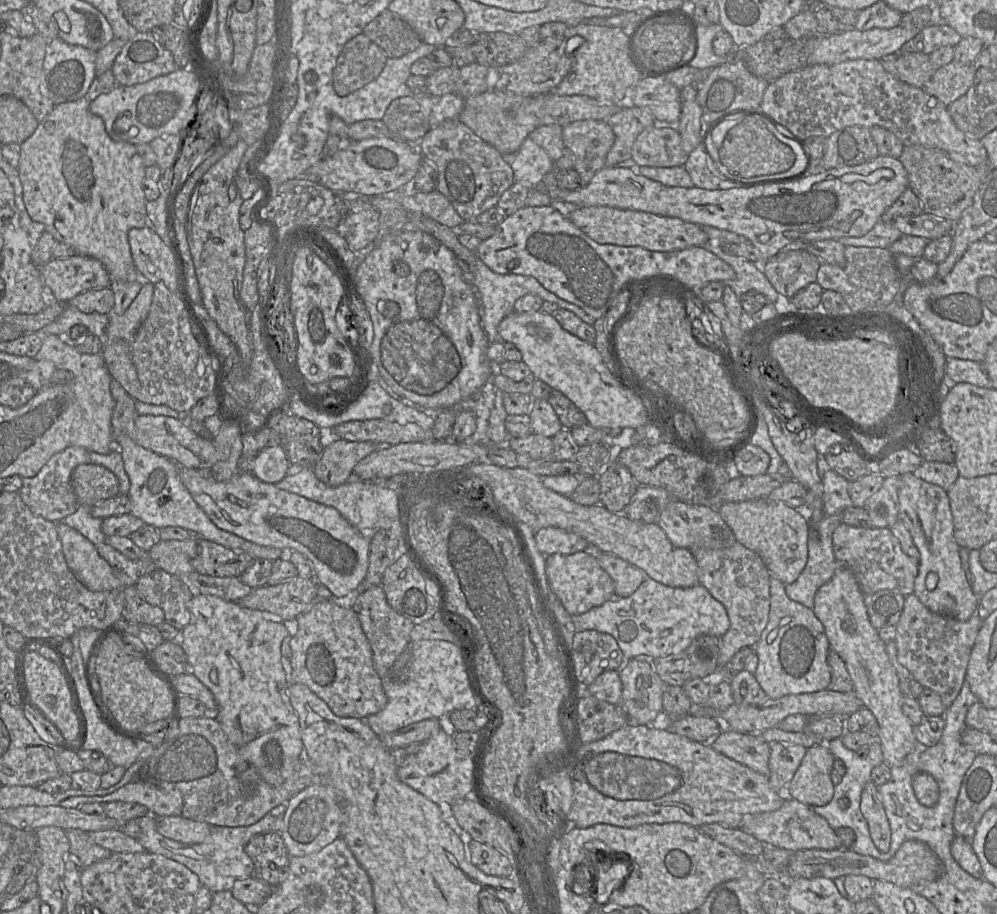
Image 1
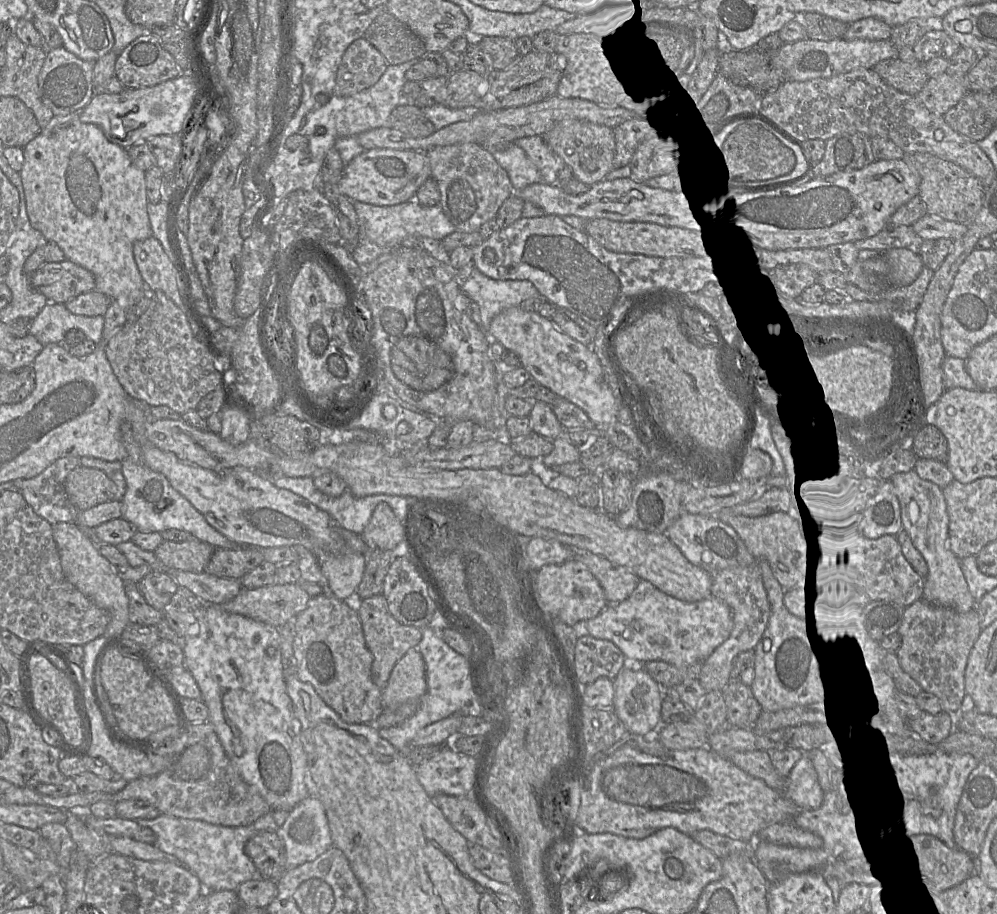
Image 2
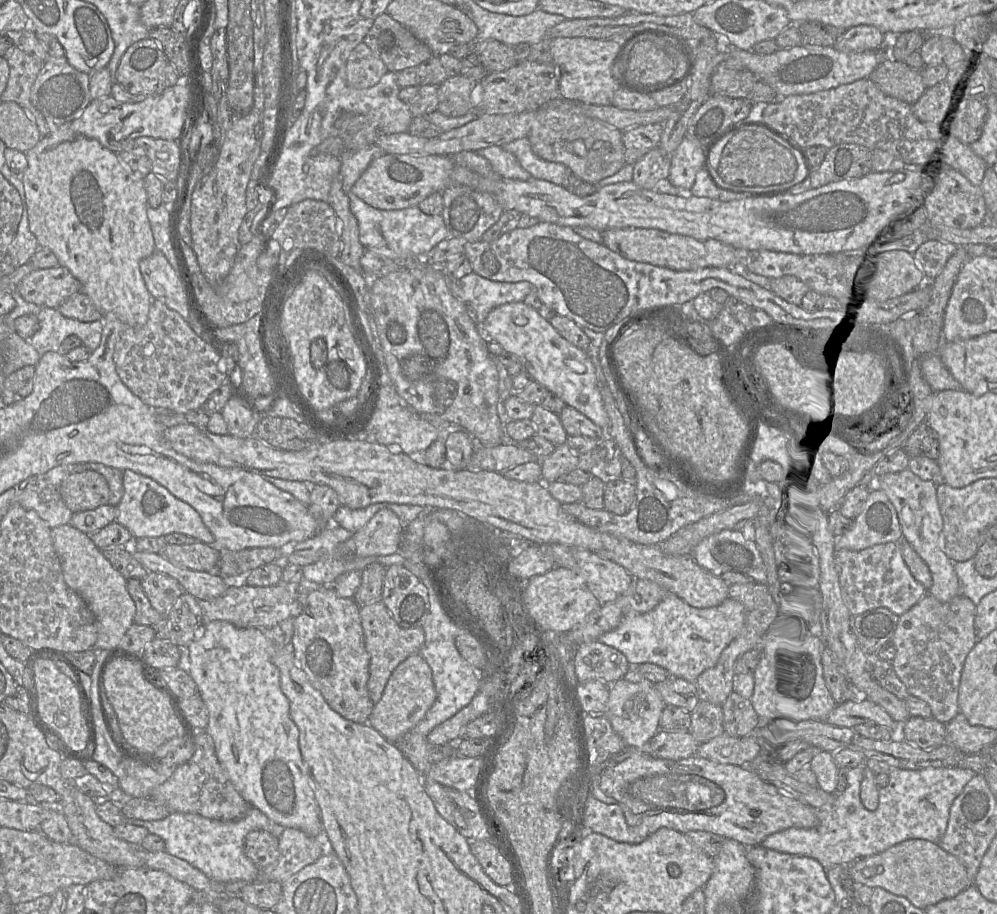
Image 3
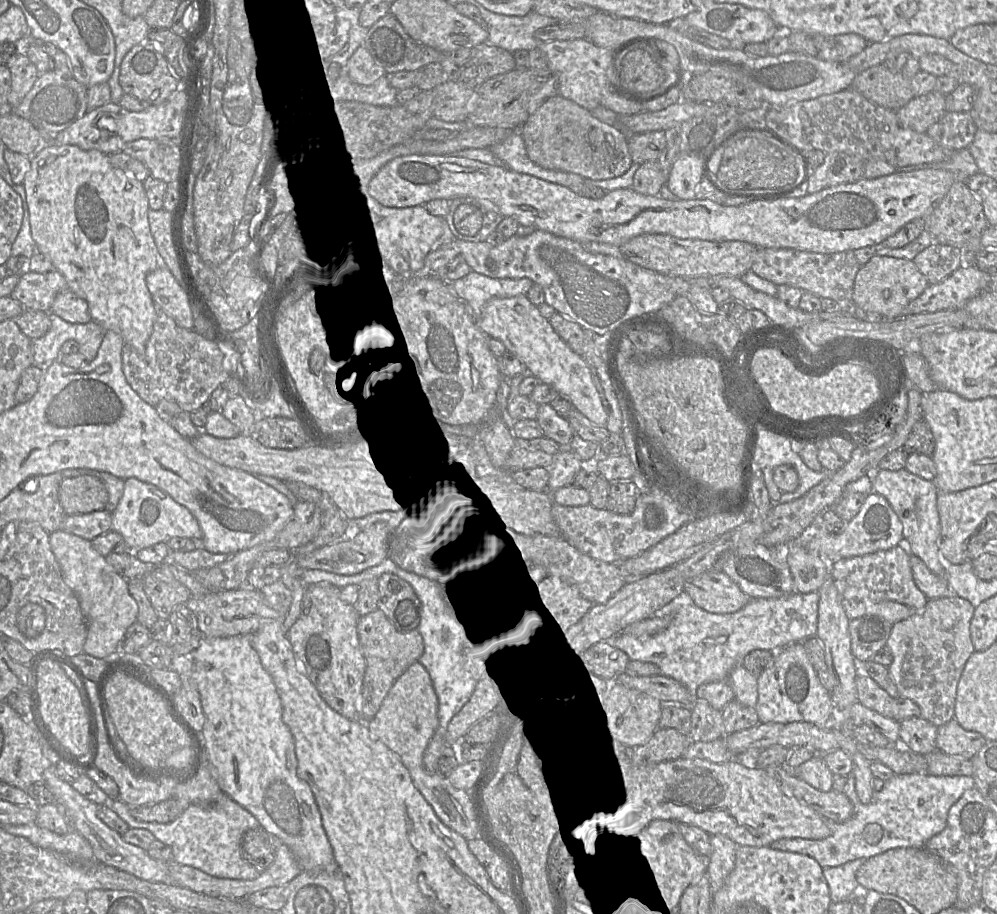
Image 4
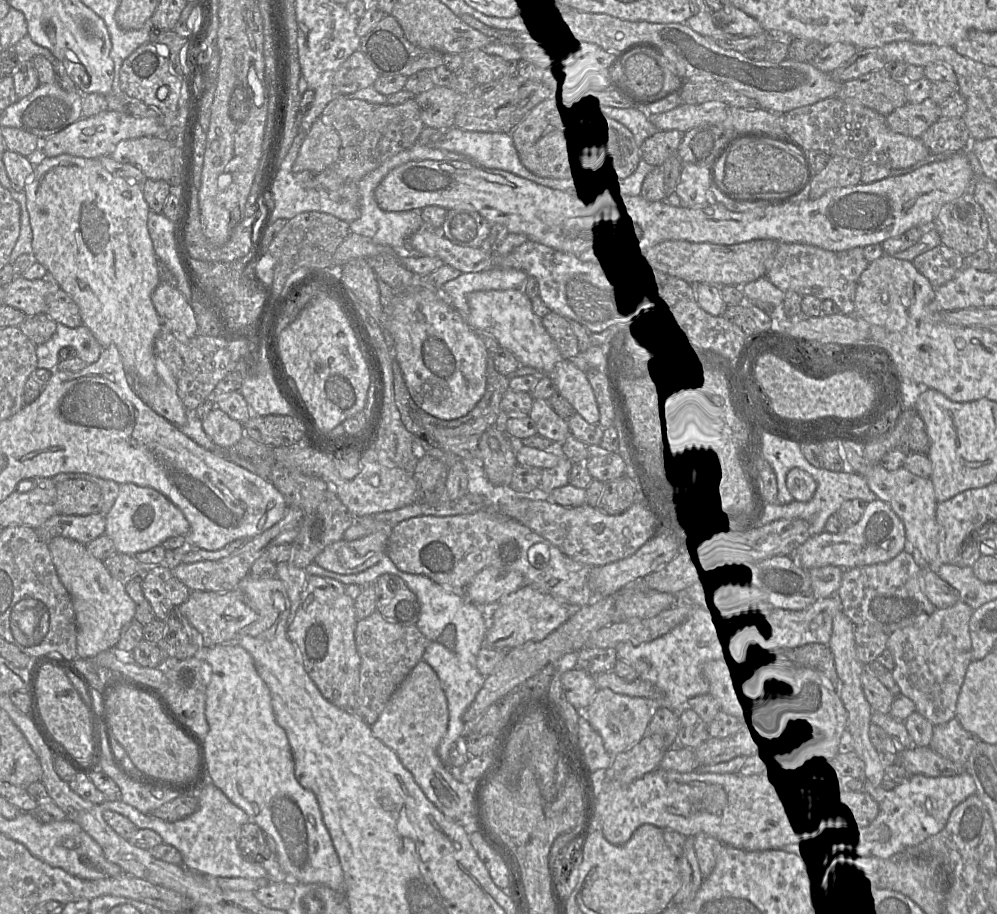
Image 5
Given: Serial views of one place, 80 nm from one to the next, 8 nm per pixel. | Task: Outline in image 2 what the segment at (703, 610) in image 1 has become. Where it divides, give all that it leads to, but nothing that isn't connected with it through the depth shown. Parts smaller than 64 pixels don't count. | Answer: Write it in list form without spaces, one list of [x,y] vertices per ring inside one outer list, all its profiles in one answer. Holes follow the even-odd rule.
[[[640,580],[627,599],[608,604],[596,617],[579,621],[572,627],[577,637],[591,635],[611,641],[630,659],[631,666],[654,660],[688,666],[704,662],[728,639],[733,618],[729,606],[712,595],[697,602],[684,602],[659,590],[649,581]]]

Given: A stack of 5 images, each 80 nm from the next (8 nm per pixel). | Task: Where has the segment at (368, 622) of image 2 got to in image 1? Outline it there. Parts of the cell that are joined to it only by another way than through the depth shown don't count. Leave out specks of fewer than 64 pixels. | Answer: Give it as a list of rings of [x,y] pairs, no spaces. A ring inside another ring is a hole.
[[[382,585],[373,586],[361,592],[353,610],[357,613],[362,629],[370,643],[374,668],[383,679],[388,676],[396,659],[410,647],[410,635],[415,624],[389,605]]]

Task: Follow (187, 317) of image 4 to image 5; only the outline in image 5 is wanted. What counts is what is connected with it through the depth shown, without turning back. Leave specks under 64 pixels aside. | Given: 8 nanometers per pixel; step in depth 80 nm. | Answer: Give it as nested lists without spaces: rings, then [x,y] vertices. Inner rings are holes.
[[[161,281],[154,289],[151,298],[164,327],[183,334],[188,339],[197,335],[195,313],[176,286]]]

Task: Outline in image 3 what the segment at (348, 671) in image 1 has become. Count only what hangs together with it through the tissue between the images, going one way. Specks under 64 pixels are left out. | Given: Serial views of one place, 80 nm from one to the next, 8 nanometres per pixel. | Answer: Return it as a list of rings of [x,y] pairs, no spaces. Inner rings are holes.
[[[320,587],[305,597],[305,607],[294,618],[292,637],[294,658],[311,684],[322,694],[330,707],[345,719],[365,724],[374,709],[368,691],[370,654],[368,653],[360,616],[360,606],[352,598],[340,597],[332,587]]]

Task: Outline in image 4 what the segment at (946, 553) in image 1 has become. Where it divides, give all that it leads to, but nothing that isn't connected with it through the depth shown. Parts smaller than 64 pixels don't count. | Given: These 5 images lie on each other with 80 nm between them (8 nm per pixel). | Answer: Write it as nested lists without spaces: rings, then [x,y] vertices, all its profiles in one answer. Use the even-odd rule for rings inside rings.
[[[905,468],[897,471],[878,469],[873,474],[873,492],[882,495],[898,516],[911,554],[920,558],[931,572],[945,578],[945,562],[939,550],[938,488],[934,481],[922,479]]]

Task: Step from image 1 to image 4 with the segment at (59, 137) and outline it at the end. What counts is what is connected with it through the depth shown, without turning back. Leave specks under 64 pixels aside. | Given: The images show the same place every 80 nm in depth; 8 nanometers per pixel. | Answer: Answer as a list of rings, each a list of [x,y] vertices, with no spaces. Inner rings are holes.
[[[54,142],[42,144],[39,150],[32,156],[30,163],[31,169],[25,175],[23,187],[29,210],[31,235],[36,244],[37,252],[47,256],[52,262],[54,269],[60,272],[66,279],[68,289],[87,302],[92,321],[98,323],[104,331],[111,330],[118,333],[122,337],[124,344],[130,345],[136,350],[143,350],[152,333],[158,311],[147,288],[146,276],[158,267],[164,266],[150,231],[148,221],[148,210],[150,207],[143,182],[114,167],[110,163],[107,154],[95,149],[82,150],[74,145],[60,145],[54,144]]]

